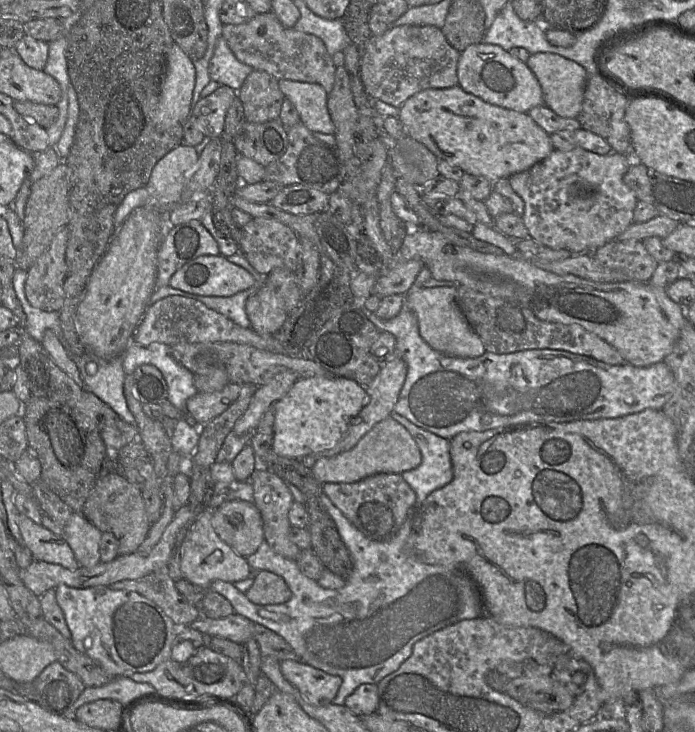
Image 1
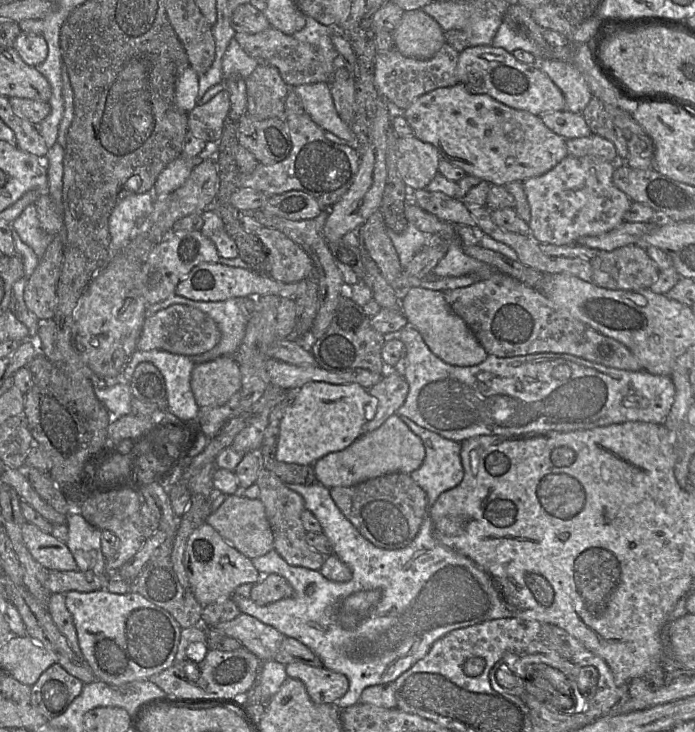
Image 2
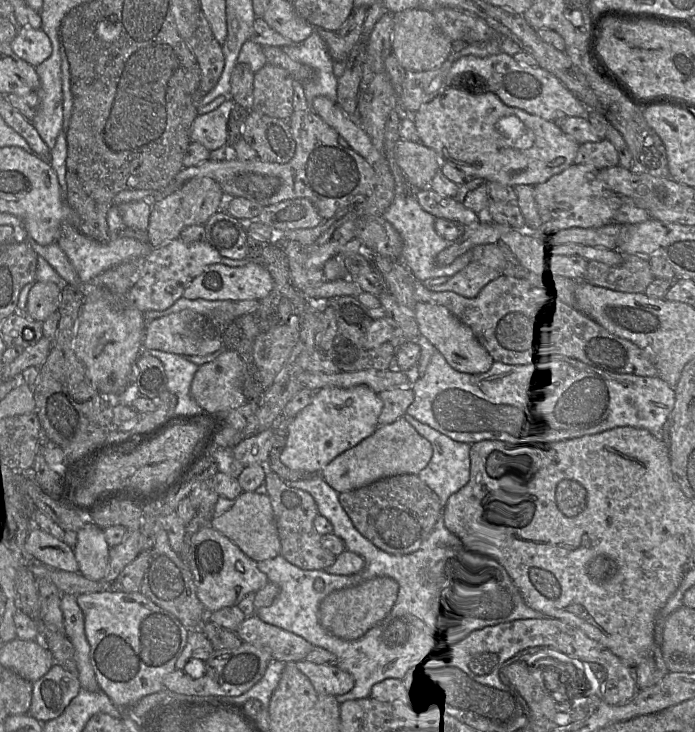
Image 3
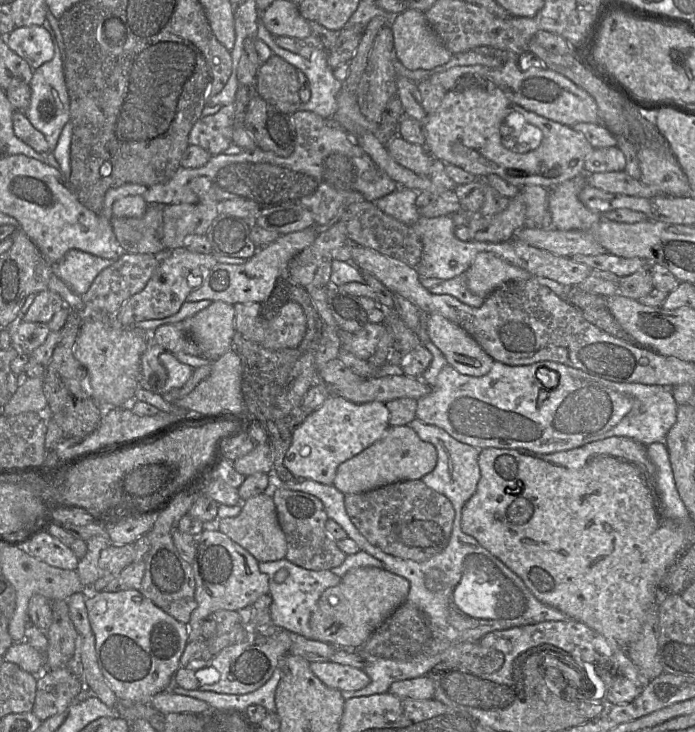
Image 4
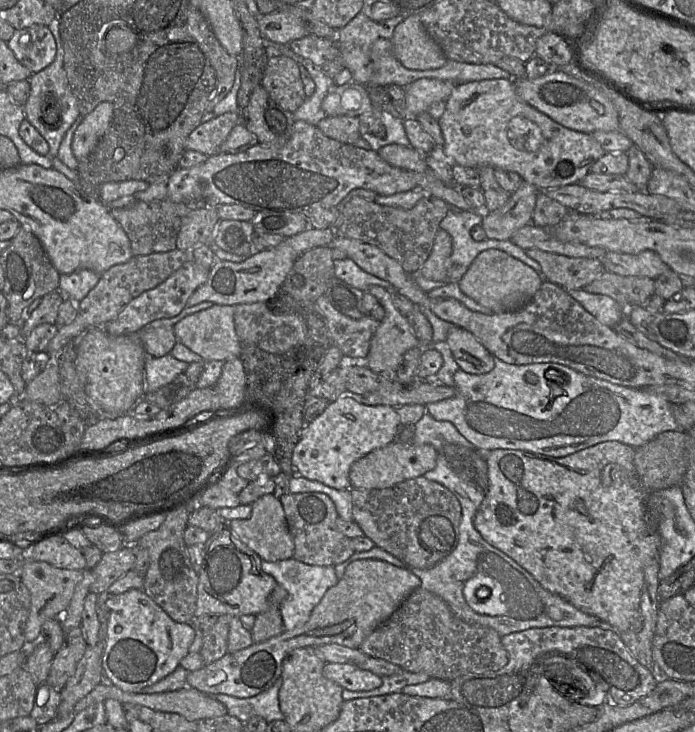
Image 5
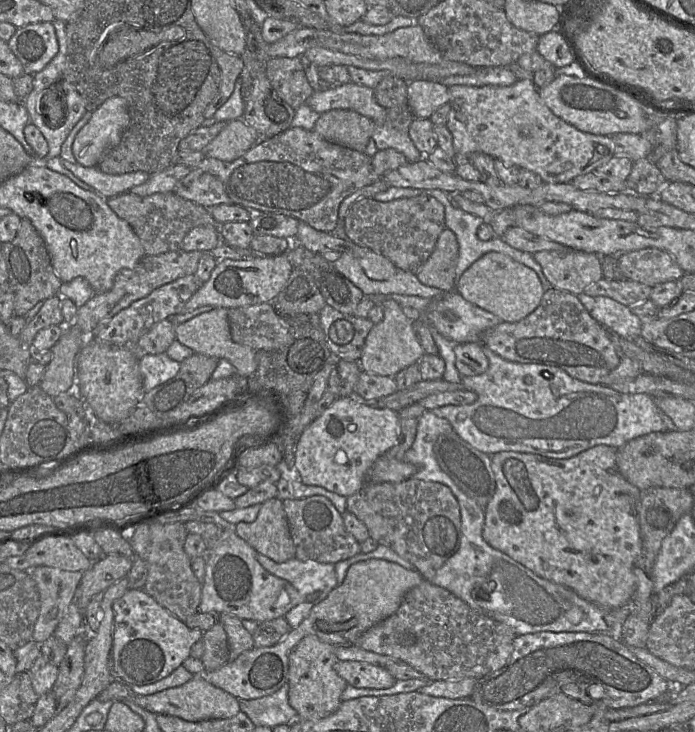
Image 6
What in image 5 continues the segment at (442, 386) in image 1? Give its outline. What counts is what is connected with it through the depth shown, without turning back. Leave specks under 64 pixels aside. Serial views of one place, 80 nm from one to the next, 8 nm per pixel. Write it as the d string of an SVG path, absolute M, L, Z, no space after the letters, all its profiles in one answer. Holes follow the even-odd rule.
M498 358L496 361L494 368L486 374L457 370L454 374L455 395L425 406L426 412L435 420L451 422L478 451L512 449L564 457L605 441L618 441L637 448L662 432L678 429L673 404L652 390L613 384L558 363L514 365Z

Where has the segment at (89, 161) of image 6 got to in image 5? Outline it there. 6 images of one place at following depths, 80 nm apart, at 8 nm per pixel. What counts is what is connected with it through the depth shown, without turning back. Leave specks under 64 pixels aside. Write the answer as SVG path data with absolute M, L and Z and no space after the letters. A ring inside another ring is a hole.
M102 102L83 119L74 133L72 142L73 154L78 161L85 159L96 147L109 128L113 114L113 104Z

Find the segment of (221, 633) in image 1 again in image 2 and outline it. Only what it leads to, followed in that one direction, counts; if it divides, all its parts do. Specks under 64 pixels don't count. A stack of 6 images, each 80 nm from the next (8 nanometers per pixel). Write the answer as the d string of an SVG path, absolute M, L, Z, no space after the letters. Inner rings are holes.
M244 613L231 621L209 627L238 640L242 647L252 652L261 662L273 660L286 638L274 627Z

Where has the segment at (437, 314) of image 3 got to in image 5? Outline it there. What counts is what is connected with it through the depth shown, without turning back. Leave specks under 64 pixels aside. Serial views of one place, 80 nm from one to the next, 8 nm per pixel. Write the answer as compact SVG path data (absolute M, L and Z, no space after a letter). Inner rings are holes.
M455 326L446 338L461 370L470 374L486 374L494 368L494 356L469 331Z

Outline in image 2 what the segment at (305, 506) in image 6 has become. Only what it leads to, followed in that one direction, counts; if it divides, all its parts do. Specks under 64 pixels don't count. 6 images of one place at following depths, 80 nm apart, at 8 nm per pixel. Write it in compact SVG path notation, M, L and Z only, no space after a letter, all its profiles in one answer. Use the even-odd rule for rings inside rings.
M260 468L255 484L259 487L259 499L265 506L266 516L273 532L274 550L292 566L319 571L325 563L326 556L312 549L305 540L307 531L301 520L301 514L305 510L303 497L287 488L276 474L265 468Z

